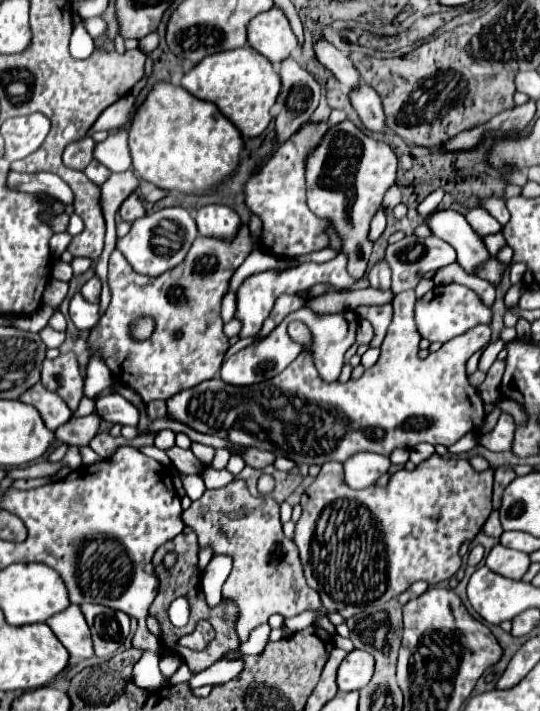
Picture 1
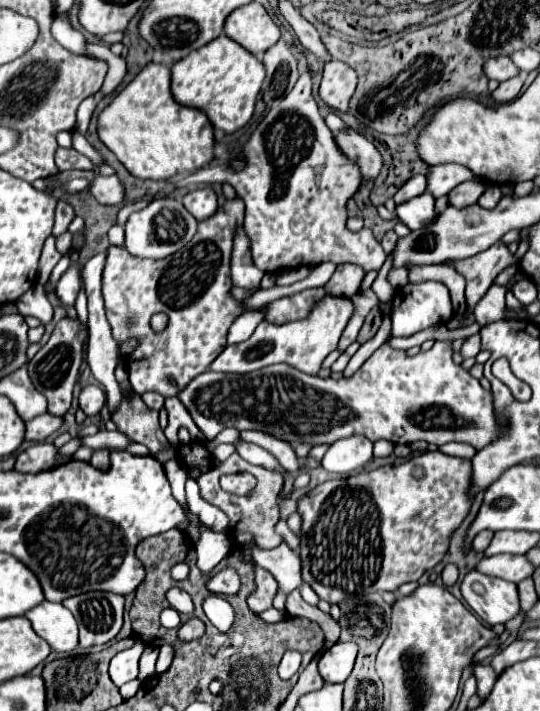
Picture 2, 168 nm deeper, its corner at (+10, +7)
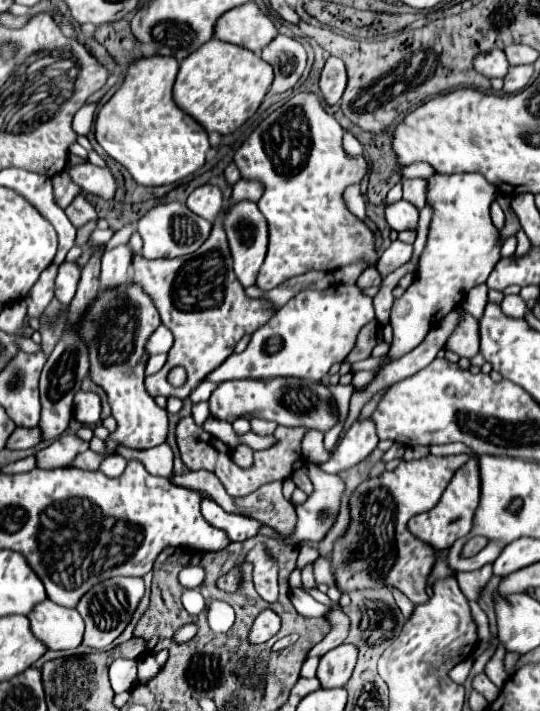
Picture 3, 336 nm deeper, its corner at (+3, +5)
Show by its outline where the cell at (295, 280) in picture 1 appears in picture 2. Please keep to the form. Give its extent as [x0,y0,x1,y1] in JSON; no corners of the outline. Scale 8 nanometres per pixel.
[232,233,264,289]

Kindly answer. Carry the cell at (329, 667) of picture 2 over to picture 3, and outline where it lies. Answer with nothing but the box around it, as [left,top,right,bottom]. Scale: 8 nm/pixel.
[317,645,357,687]

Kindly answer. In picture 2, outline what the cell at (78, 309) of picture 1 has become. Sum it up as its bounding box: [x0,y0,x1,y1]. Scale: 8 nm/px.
[56,267,80,307]

